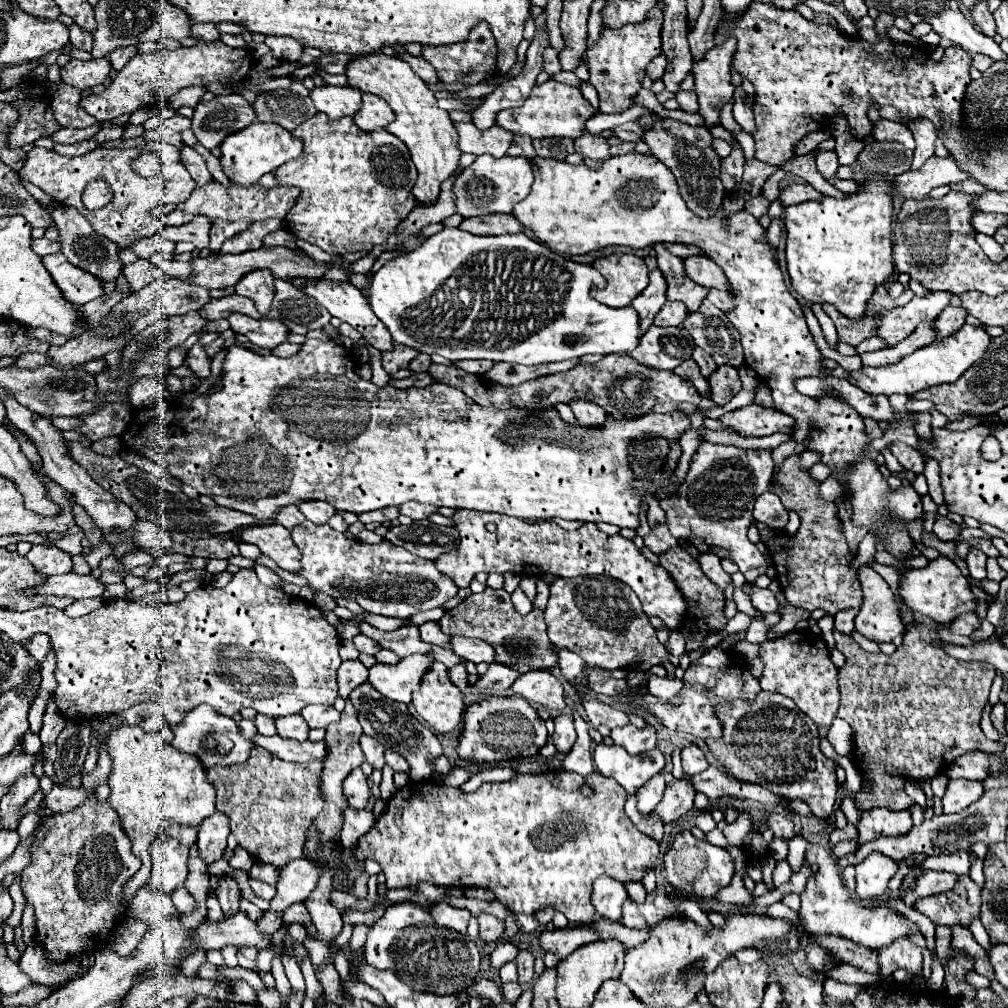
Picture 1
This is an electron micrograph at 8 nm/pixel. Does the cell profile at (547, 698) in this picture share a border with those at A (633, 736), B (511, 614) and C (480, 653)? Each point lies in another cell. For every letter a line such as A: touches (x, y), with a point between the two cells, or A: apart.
A: apart
B: touches (536, 668)
C: apart

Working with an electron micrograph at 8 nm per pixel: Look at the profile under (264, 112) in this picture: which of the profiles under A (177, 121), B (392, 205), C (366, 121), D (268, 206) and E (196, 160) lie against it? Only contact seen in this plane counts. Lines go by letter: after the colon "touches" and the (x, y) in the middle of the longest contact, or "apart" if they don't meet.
A: apart
B: touches (304, 120)
C: apart
D: apart
E: apart

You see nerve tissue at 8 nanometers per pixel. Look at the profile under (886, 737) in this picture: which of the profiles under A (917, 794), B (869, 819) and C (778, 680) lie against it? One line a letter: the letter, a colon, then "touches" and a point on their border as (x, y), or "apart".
A: touches (906, 792)
B: touches (885, 807)
C: touches (839, 692)

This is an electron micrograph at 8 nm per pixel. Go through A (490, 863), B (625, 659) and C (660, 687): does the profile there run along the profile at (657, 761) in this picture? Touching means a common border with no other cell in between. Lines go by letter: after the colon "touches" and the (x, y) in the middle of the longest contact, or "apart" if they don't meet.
A: touches (613, 779)
B: apart
C: apart

